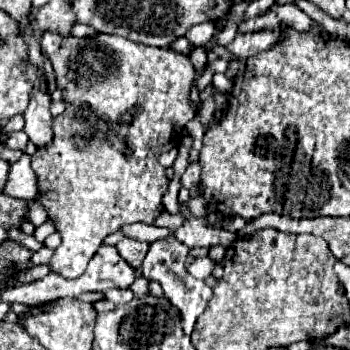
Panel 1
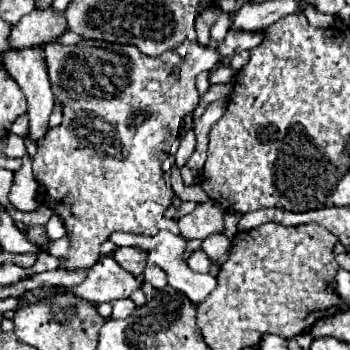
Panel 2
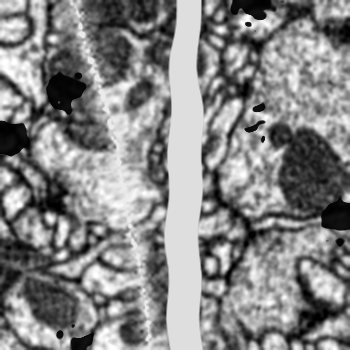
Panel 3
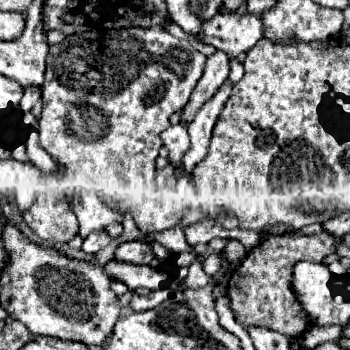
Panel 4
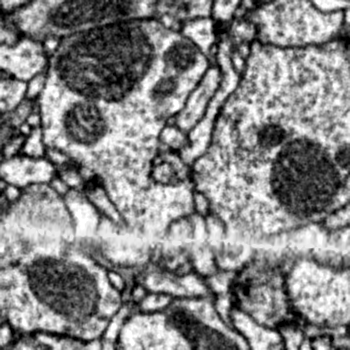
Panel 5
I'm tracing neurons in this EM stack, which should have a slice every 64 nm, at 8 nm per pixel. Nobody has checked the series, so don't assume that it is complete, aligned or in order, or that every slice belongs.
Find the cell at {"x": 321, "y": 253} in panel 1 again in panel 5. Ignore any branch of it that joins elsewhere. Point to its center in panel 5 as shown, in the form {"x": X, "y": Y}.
{"x": 259, "y": 288}

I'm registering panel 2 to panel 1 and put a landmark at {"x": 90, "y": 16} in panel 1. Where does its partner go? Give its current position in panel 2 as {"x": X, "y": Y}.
{"x": 89, "y": 25}

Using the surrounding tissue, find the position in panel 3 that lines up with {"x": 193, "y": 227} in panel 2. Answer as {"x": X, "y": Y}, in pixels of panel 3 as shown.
{"x": 204, "y": 230}

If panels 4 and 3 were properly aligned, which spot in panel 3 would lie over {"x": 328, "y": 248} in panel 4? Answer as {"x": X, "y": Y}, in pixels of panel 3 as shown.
{"x": 327, "y": 242}

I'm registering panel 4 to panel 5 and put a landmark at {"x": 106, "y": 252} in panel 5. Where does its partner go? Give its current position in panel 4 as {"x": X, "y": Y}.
{"x": 107, "y": 254}

